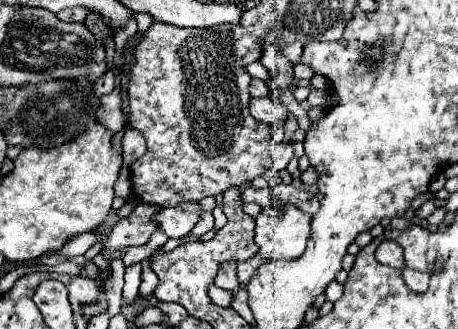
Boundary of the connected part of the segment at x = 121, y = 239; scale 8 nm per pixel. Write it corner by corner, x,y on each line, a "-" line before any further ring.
138,203
134,207
134,211
130,213
130,217
120,219
112,233
106,239
104,245
104,255
112,255
112,253
124,253
128,247
132,245
144,245
148,243
150,235
156,231
156,225
152,225
152,221
148,221
148,217
152,213
156,213
156,209
160,209
158,205
148,205
148,203

